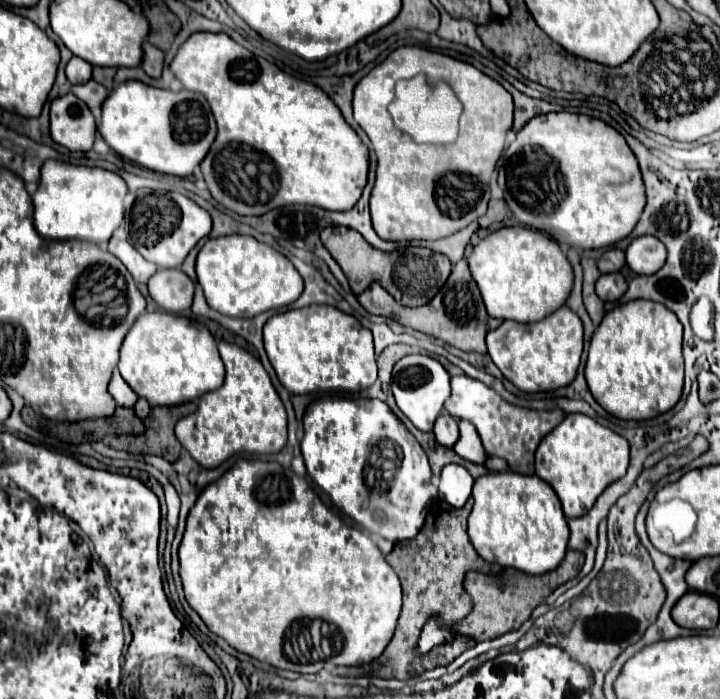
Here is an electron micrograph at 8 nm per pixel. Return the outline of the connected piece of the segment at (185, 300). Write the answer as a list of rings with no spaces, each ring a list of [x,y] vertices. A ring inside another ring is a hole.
[[[159,269],[147,285],[149,295],[161,309],[181,313],[191,307],[193,281],[181,269]]]

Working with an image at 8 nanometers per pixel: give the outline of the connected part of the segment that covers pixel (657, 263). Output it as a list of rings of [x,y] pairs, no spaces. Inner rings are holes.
[[[651,235],[637,237],[629,247],[627,247],[627,263],[629,267],[639,273],[639,275],[653,275],[657,273],[667,259],[667,249],[665,245]]]

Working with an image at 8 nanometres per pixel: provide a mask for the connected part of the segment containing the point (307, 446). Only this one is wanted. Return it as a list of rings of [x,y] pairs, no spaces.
[[[379,399],[318,400],[307,407],[303,427],[305,437],[301,441],[301,453],[307,465],[307,473],[341,511],[345,511],[371,533],[377,533],[391,543],[413,539],[421,531],[427,507],[433,499],[437,499],[437,487],[431,485],[433,473],[427,461],[427,453],[407,431],[407,427],[393,415],[387,403]]]

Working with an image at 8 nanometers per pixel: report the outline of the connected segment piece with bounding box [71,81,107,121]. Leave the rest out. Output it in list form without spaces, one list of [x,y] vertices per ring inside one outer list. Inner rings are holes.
[[[89,81],[85,85],[75,85],[71,89],[71,93],[75,93],[81,101],[85,101],[89,105],[91,113],[95,115],[95,119],[99,121],[99,117],[101,117],[101,105],[103,105],[103,101],[107,97],[107,89],[101,83],[97,83],[97,81]]]

